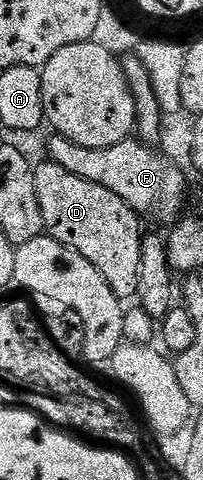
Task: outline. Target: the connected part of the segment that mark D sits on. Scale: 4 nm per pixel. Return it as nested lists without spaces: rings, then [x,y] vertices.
[[[44,162],[36,164],[33,176],[45,231],[55,241],[87,257],[87,261],[91,261],[91,265],[103,273],[103,281],[111,285],[117,299],[136,300],[143,238],[142,216],[111,189],[103,189],[103,185],[75,177],[75,173],[67,173],[67,169],[58,163]]]

